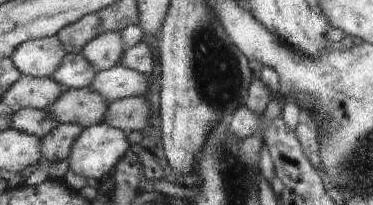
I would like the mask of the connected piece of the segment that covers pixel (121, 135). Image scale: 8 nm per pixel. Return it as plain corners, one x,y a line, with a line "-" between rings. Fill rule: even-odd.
100,123
93,127
86,128
85,133
77,139
73,153
71,153
70,163
72,170
86,177
90,183
94,184
94,180
103,180
105,175
114,174
116,167
125,159
125,155
129,153
132,145
128,139
127,134
123,129
111,127
109,123

